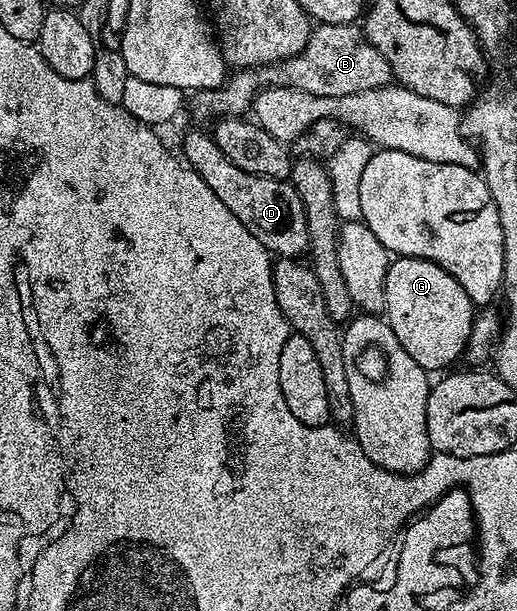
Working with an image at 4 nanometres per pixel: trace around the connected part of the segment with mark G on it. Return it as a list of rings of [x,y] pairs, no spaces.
[[[403,256],[394,259],[387,270],[384,315],[391,330],[395,330],[395,338],[399,338],[399,346],[403,346],[426,373],[434,374],[448,369],[453,366],[448,364],[466,355],[475,306],[471,298],[467,298],[467,290],[463,290],[447,270],[430,260]]]

